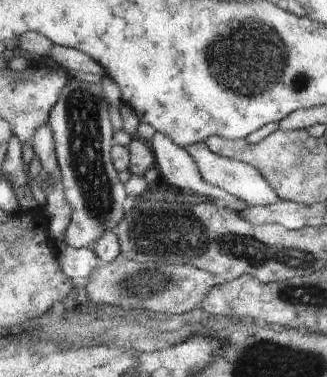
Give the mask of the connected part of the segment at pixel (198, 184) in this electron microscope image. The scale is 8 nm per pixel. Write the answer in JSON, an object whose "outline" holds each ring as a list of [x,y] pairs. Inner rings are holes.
{"outline":[[[155,132],[147,143],[154,155],[154,165],[168,185],[175,185],[182,192],[208,195],[231,212],[241,212],[245,209],[246,203],[237,197],[205,183],[189,154],[166,135]]]}

